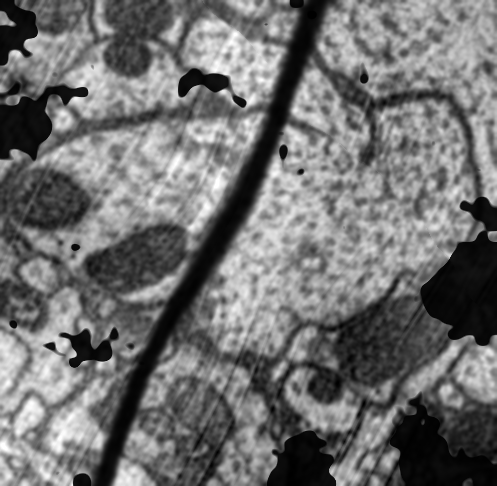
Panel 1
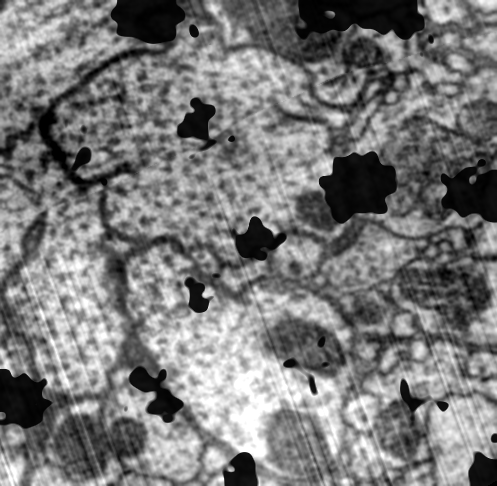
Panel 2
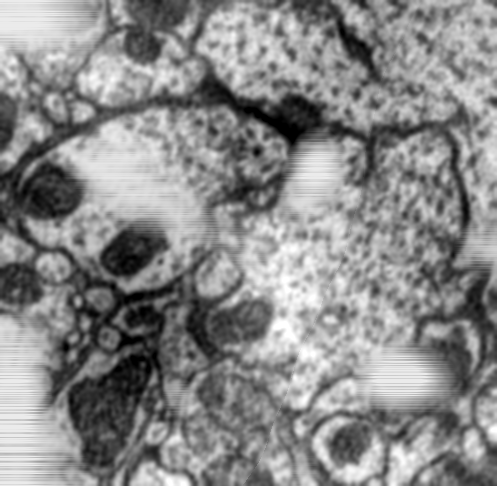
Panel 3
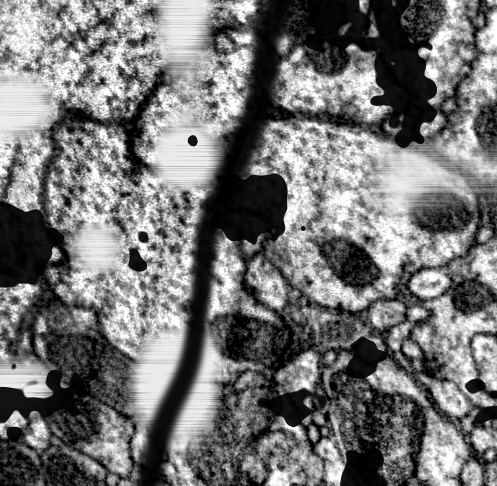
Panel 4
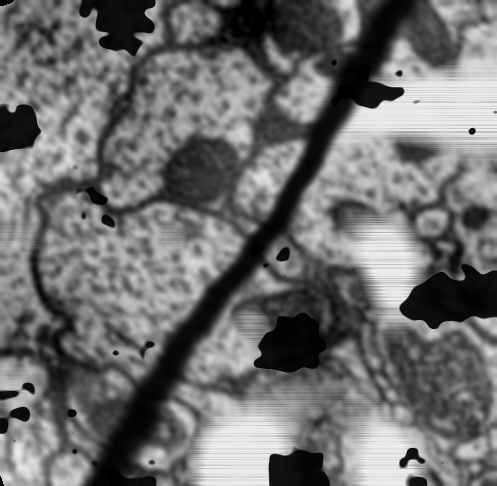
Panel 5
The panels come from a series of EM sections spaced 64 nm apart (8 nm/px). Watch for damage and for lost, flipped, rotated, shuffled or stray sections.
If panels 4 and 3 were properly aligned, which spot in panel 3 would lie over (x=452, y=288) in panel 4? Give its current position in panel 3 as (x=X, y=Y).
(x=35, y=273)

